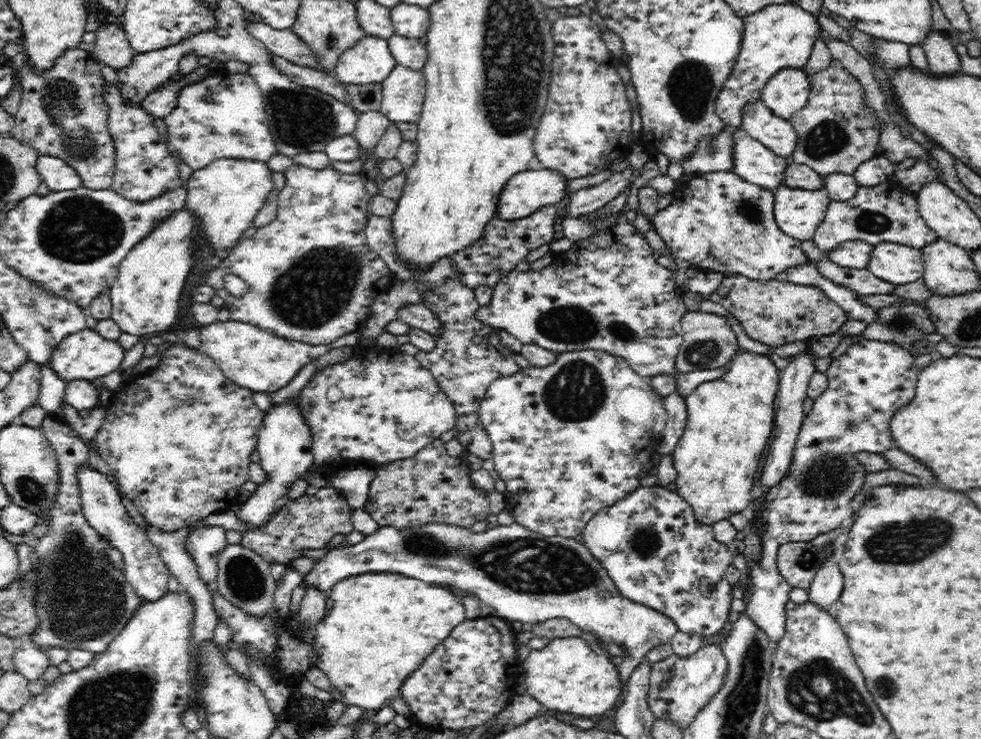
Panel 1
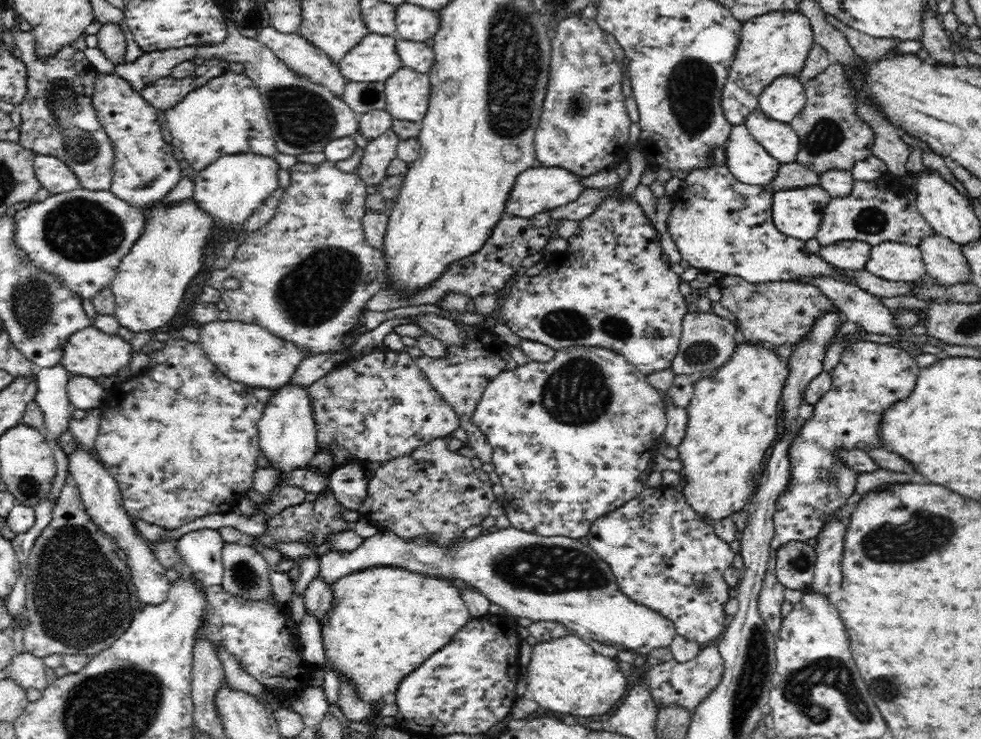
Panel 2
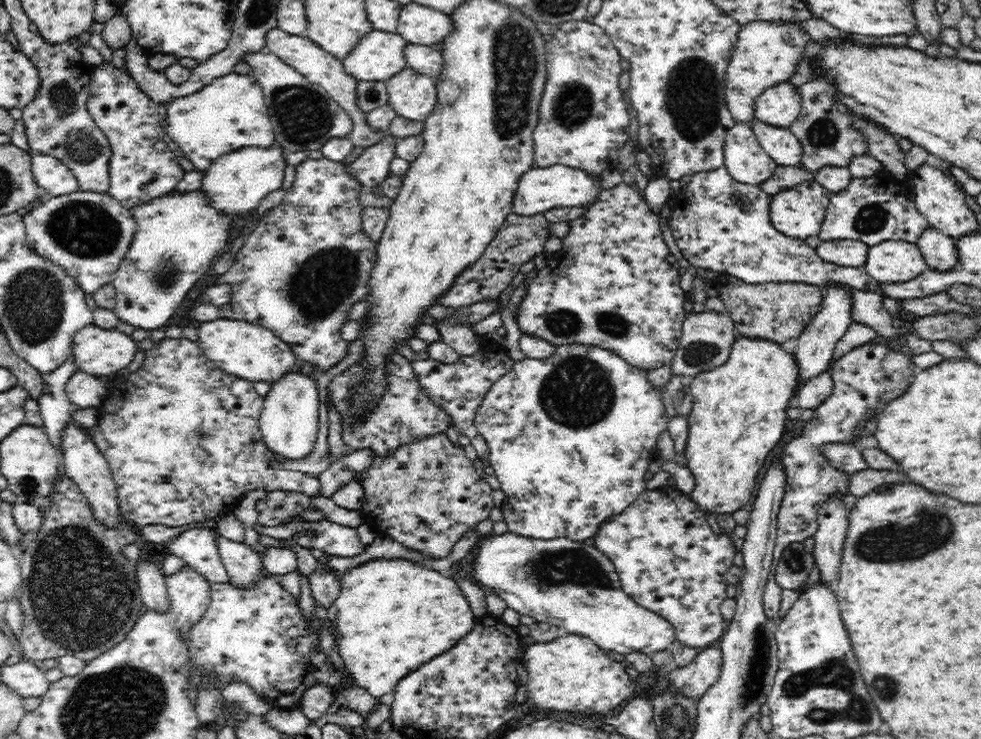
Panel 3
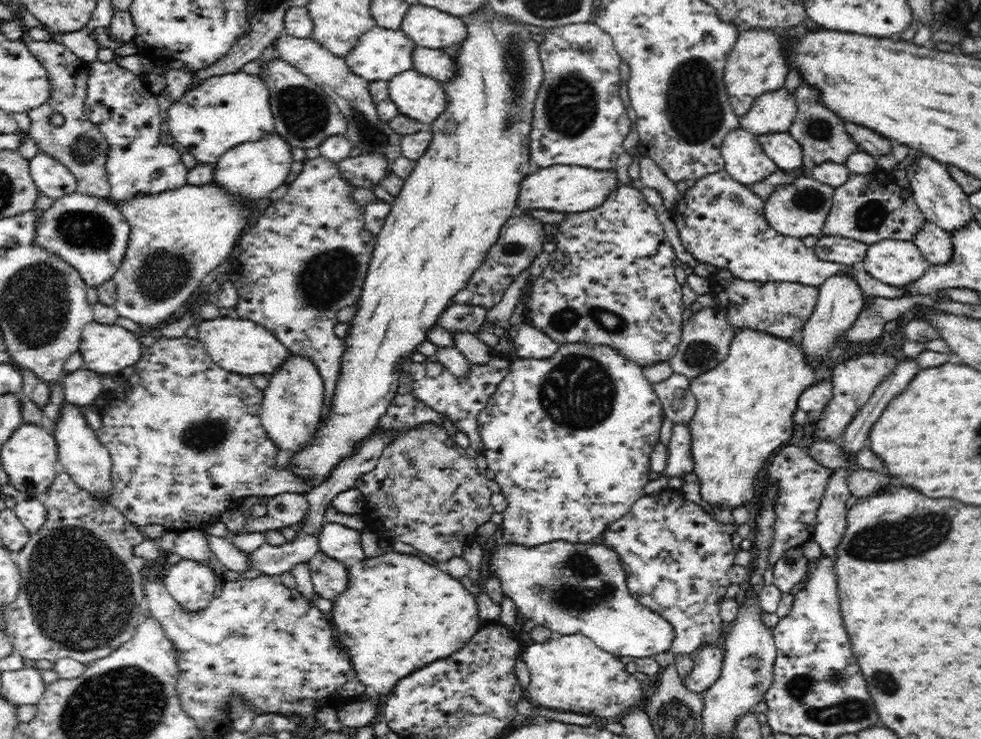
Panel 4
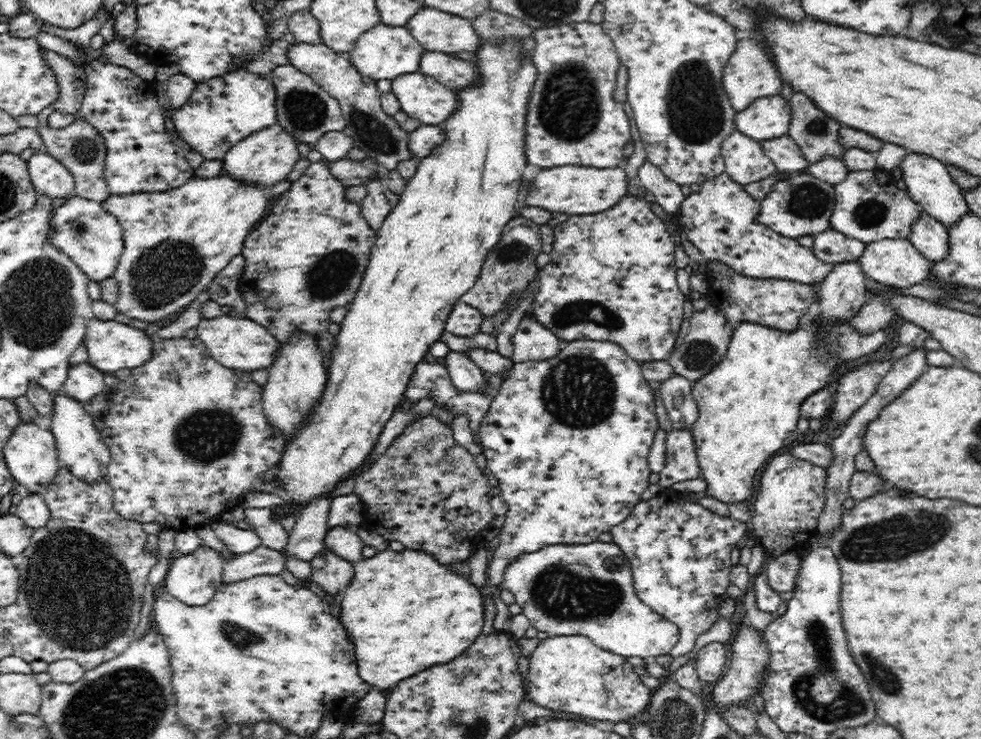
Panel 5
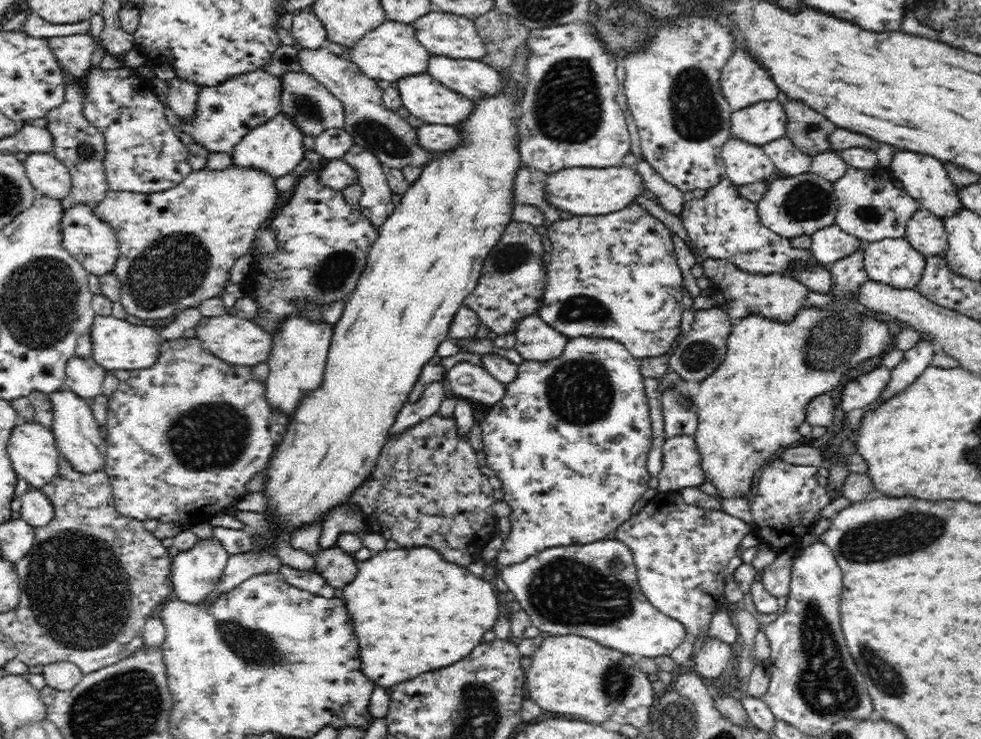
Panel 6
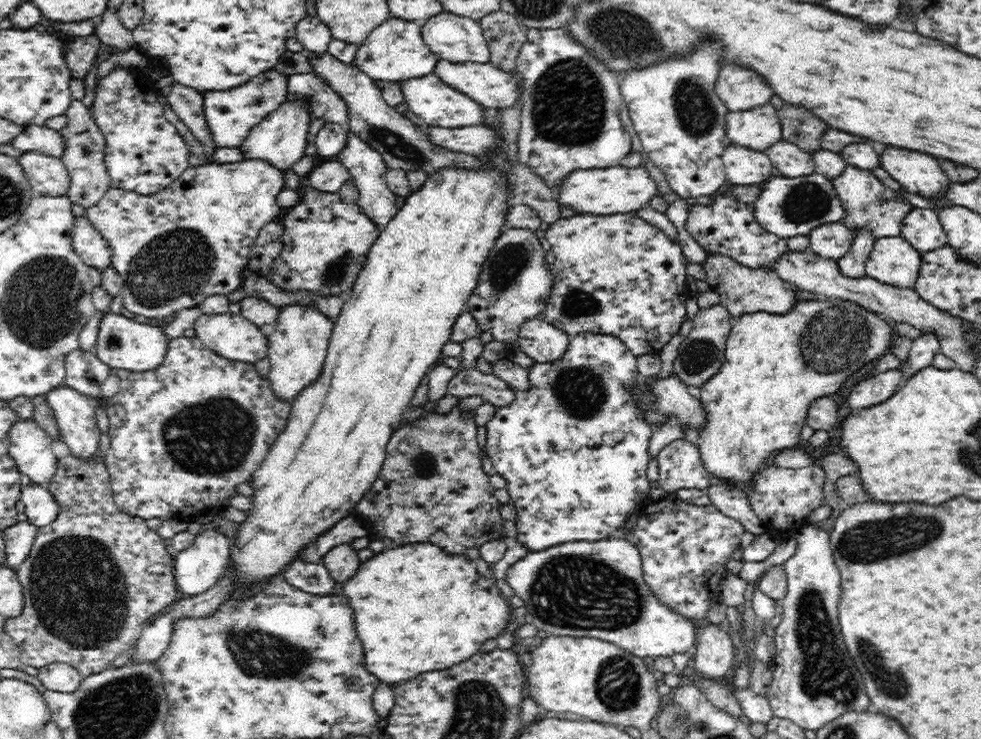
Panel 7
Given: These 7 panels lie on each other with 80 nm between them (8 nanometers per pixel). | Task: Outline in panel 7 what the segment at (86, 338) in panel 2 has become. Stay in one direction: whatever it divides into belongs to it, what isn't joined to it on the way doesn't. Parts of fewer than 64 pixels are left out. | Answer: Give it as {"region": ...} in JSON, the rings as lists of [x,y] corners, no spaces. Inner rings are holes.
{"region":[[[108,312],[102,316],[98,324],[98,338],[96,338],[94,354],[113,371],[118,368],[131,372],[154,370],[166,358],[169,340],[161,327],[138,323],[126,316]]]}

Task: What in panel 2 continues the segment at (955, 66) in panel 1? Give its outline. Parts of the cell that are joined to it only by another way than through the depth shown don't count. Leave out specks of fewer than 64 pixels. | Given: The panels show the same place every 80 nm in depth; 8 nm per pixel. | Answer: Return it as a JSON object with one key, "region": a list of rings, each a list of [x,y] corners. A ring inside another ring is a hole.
{"region":[[[929,8],[925,12],[924,26],[925,29],[922,32],[922,38],[920,38],[923,49],[934,58],[934,62],[952,64],[954,56],[957,55],[951,50],[953,44],[950,34],[945,31],[940,19]]]}

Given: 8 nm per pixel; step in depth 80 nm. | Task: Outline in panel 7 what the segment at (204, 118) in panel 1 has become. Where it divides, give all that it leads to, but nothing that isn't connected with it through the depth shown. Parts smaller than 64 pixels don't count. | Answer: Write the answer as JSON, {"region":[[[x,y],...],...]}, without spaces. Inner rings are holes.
{"region":[[[275,69],[260,72],[254,78],[247,79],[240,86],[231,87],[230,90],[208,90],[202,93],[206,128],[210,129],[210,137],[214,137],[216,148],[240,147],[248,138],[250,130],[274,113],[274,110],[278,110],[278,106],[284,104],[287,100],[286,94],[288,76]]]}

